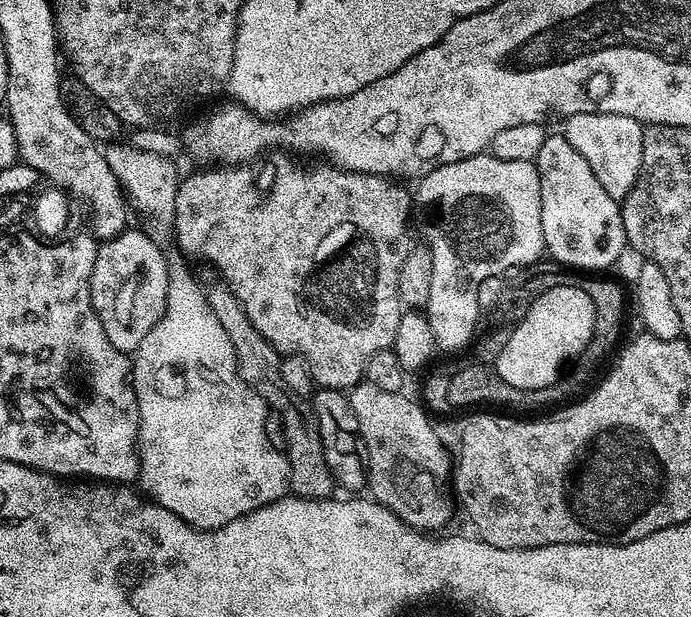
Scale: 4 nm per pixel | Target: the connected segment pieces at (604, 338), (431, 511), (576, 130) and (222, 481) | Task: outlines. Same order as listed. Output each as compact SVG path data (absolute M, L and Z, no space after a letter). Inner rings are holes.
M609 278L609 280L581 279L579 286L582 290L586 290L586 294L590 294L590 302L594 302L594 318L596 321L594 322L592 337L588 345L584 347L584 351L580 353L578 359L571 365L567 375L557 380L555 384L551 384L545 388L539 388L538 390L526 390L528 396L520 396L522 390L512 392L512 400L516 400L516 405L520 404L520 400L528 400L528 414L535 413L537 410L552 410L557 406L563 405L565 402L575 401L577 397L589 387L588 379L591 378L592 371L596 368L596 363L598 363L612 347L614 347L613 349L617 347L616 339L619 338L620 327L624 324L623 290L625 291L625 289L612 278Z
M367 382L357 384L347 397L354 410L354 418L358 418L362 438L368 436L368 440L372 440L372 436L392 436L392 440L388 440L388 448L396 452L396 464L404 468L404 480L400 480L400 484L388 484L388 448L384 448L384 444L376 448L376 440L372 440L372 469L368 471L367 483L367 487L372 488L371 495L411 528L432 530L428 528L442 527L452 516L452 504L454 508L450 495L454 460L451 455L448 457L439 434L432 429L425 409L419 403L416 405L404 392L378 390L378 386ZM408 476L412 476L412 480L408 480Z
M574 114L563 121L562 135L586 158L590 170L594 170L594 178L617 202L623 201L630 194L634 182L642 166L642 134L645 125L634 118L626 118L622 114Z
M176 262L168 265L168 293L166 294L166 306L162 318L158 318L154 330L150 330L150 334L146 334L146 338L142 338L142 346L138 346L138 350L131 357L131 361L132 385L138 398L138 418L140 419L138 488L147 499L166 510L170 510L170 514L178 514L178 518L182 518L182 522L186 522L191 528L207 530L226 526L230 522L234 522L234 518L258 510L262 506L285 496L289 491L288 458L281 449L270 446L270 438L266 438L266 422L270 418L270 409L262 397L259 397L236 372L235 347L231 345L226 330L222 328L221 323L218 322L208 305L208 298L202 284L200 288L199 282L190 273L184 272L183 266L176 264Z

